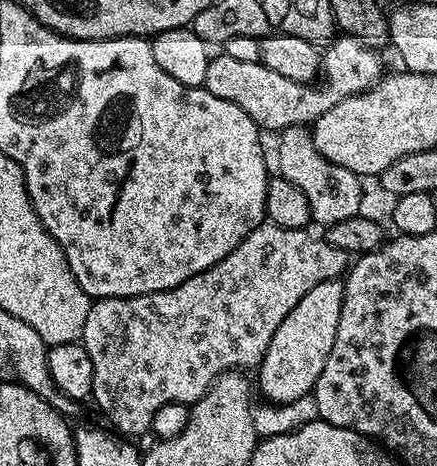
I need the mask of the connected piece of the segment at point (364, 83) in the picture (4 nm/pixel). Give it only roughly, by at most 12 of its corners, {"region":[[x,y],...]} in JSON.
{"region":[[336,37],[323,79],[209,57],[202,87],[264,131],[314,124],[385,74],[380,51]]}

